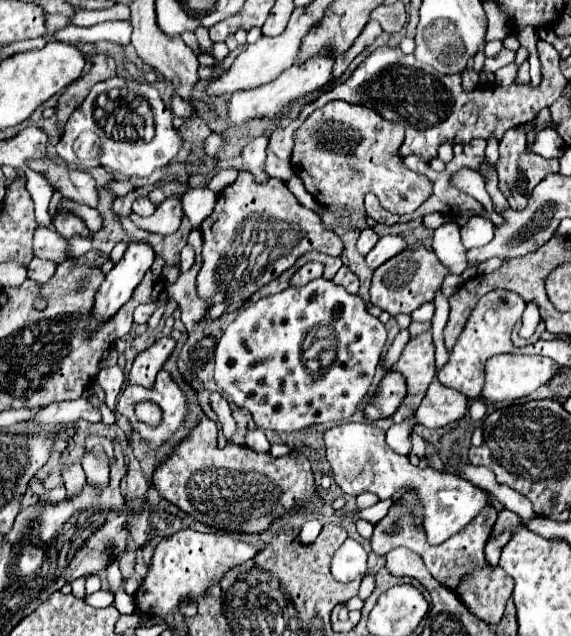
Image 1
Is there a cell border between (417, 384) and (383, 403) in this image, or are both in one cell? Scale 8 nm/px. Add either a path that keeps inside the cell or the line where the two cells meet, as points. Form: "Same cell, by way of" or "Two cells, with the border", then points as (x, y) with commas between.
Two cells, with the border (392, 417), (394, 415), (394, 412), (398, 411), (400, 404), (402, 404), (405, 395), (407, 394), (406, 379), (399, 372), (393, 371)

